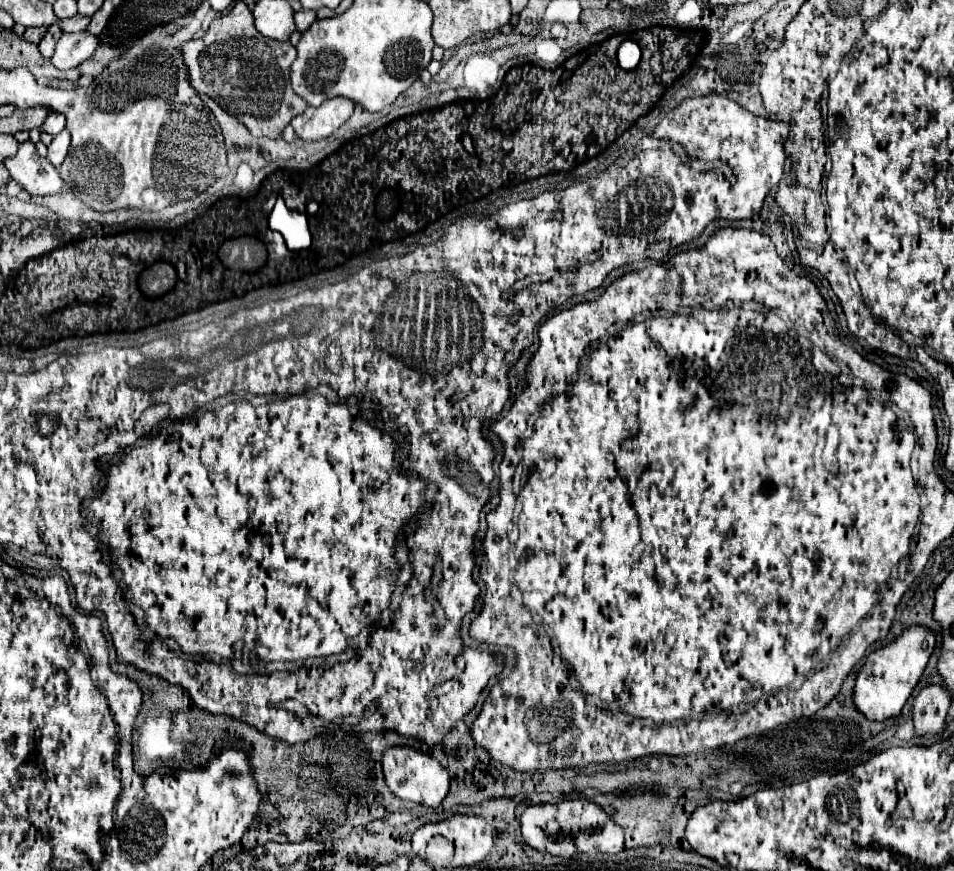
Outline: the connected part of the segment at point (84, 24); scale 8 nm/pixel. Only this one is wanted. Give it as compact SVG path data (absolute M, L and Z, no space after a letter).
M74 16L70 20L64 20L62 22L62 30L74 30L74 32L80 32L80 30L86 30L90 24L90 20L86 20L86 16Z

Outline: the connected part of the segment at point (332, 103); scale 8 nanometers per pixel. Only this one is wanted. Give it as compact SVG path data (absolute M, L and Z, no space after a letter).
M330 98L318 108L308 106L304 114L292 120L296 136L302 140L322 140L338 130L354 112L354 102L348 98Z

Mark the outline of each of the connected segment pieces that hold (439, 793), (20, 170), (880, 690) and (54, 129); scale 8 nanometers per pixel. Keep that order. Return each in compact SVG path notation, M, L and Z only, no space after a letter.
M408 746L388 748L382 756L382 768L384 768L384 778L386 778L390 792L394 792L402 800L410 800L410 802L418 802L422 806L436 808L442 804L442 800L446 798L446 794L450 790L448 770L432 756L422 754Z
M30 140L20 144L16 156L8 158L4 164L12 180L16 180L30 194L40 194L40 196L56 194L64 186L58 168L54 168L54 164L48 158L38 156Z
M912 626L904 630L892 644L874 650L866 658L854 682L852 702L858 706L858 712L866 714L866 718L870 720L880 720L880 722L898 716L928 664L928 658L934 650L934 642L936 642L934 634L928 628Z
M50 112L46 122L42 124L42 130L46 130L48 134L58 134L64 130L64 124L66 124L66 116L64 114L58 114L58 112Z

